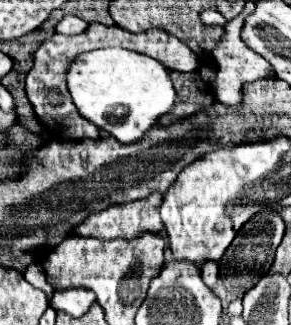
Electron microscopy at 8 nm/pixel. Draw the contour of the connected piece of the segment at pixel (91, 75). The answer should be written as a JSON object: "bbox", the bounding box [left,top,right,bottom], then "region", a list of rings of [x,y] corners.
{"bbox":[68,48,176,144],"region":[[[100,48],[80,54],[68,70],[68,88],[84,118],[126,144],[140,140],[156,126],[176,100],[170,72],[162,62],[122,48]]]}

